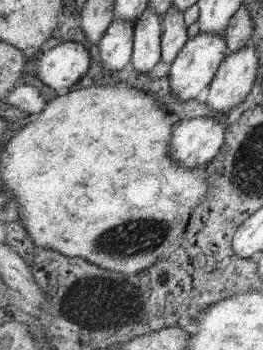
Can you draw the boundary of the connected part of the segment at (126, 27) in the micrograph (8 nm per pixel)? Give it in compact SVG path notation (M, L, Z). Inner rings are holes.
M113 19L98 43L100 63L110 78L119 73L131 59L135 24L123 19Z

